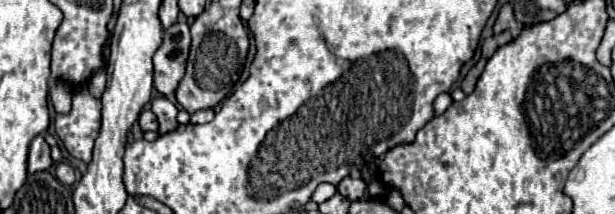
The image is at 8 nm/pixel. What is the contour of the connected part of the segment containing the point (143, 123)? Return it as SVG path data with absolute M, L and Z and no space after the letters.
M142 112L140 114L140 118L138 118L138 122L140 122L140 128L144 130L144 132L148 132L148 130L152 130L152 132L158 132L158 120L156 120L156 116L154 116L154 112Z

